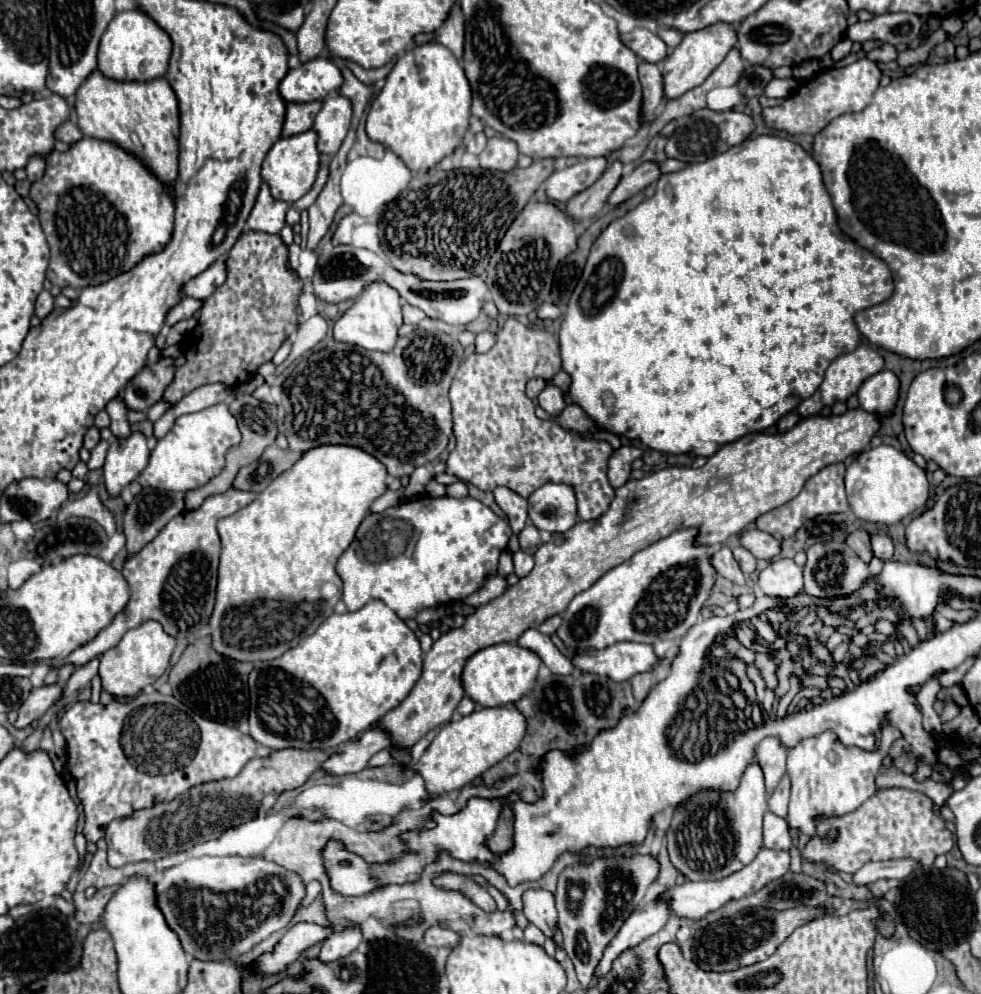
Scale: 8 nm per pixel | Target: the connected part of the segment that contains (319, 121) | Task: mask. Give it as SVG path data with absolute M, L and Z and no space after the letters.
M336 95L322 101L322 109L314 119L314 131L318 133L318 151L336 153L350 129L352 105L346 97Z

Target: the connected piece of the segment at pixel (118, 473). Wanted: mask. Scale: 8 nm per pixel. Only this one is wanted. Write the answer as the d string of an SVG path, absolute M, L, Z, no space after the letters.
M132 431L128 437L110 443L104 463L104 483L110 495L118 495L122 487L134 481L150 459L150 449L144 433Z

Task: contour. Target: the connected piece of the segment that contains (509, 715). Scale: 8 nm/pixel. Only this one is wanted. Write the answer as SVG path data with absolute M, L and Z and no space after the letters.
M514 705L474 711L460 721L442 725L430 741L428 749L412 765L412 769L416 775L422 777L428 795L446 795L448 791L462 789L464 785L472 783L486 769L512 753L522 741L524 731L526 719L518 709L514 709Z

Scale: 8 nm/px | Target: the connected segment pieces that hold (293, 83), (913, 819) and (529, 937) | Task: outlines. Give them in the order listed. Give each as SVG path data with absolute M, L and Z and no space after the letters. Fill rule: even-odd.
M318 57L288 71L280 83L280 95L284 101L294 103L322 101L330 91L338 91L340 87L342 73L338 65L328 57Z
M882 789L874 797L870 797L866 803L862 803L856 811L850 815L824 819L816 827L816 835L806 845L806 859L814 863L826 863L828 867L836 871L854 873L860 867L864 867L868 861L886 861L886 859L902 859L912 857L918 859L924 865L932 865L938 855L946 855L954 847L954 835L946 829L944 819L932 813L932 799L926 797L920 791L908 791L908 789ZM830 827L836 827L840 831L840 837L836 841L826 841L824 835L830 831Z
M532 923L524 929L524 941L528 941L528 943L538 943L538 945L542 945L544 943L544 935L542 935L542 931L538 931L538 927L534 927Z

